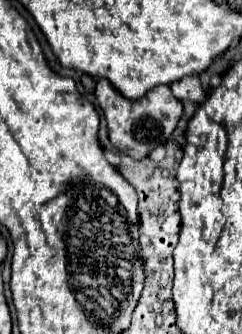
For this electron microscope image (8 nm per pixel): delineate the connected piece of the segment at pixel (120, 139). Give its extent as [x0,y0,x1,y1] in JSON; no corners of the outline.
[96,80,184,160]

